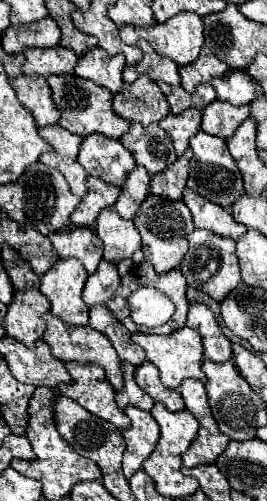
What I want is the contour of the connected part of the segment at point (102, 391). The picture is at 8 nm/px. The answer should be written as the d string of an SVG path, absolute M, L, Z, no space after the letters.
M65 363L69 375L73 377L71 383L63 383L57 387L59 393L75 399L81 407L91 411L93 415L113 423L117 429L127 429L131 419L117 407L115 403L115 389L107 383L105 371L99 365L79 365L79 363Z

